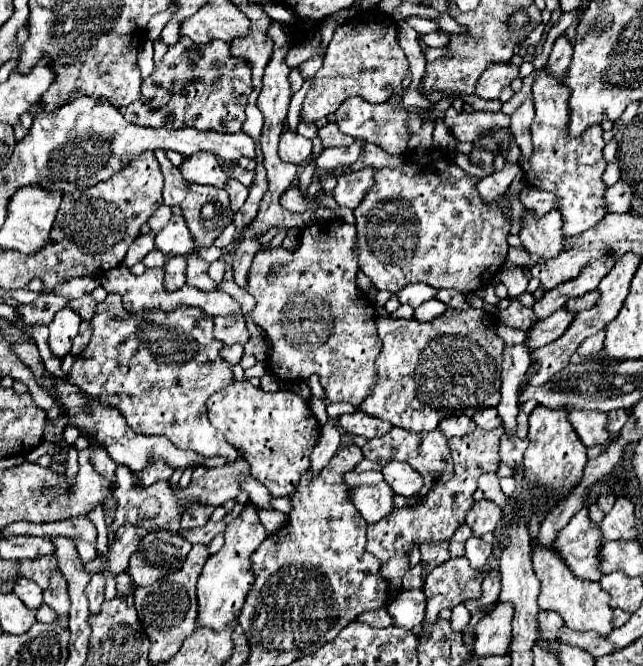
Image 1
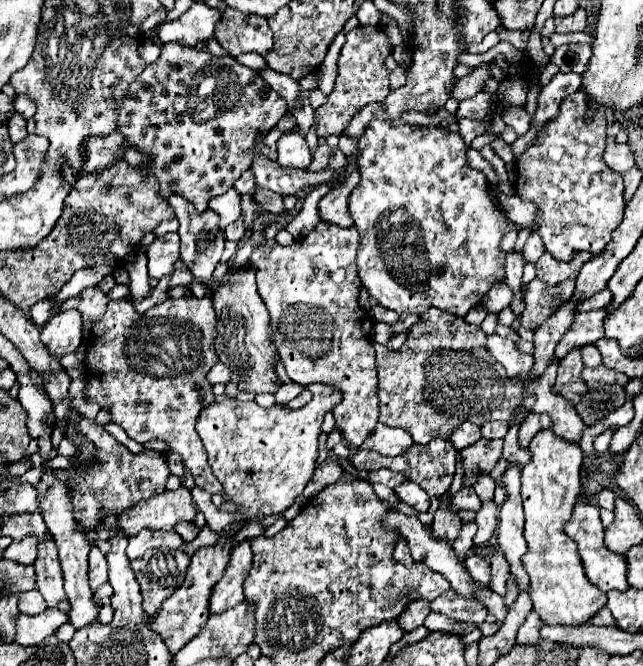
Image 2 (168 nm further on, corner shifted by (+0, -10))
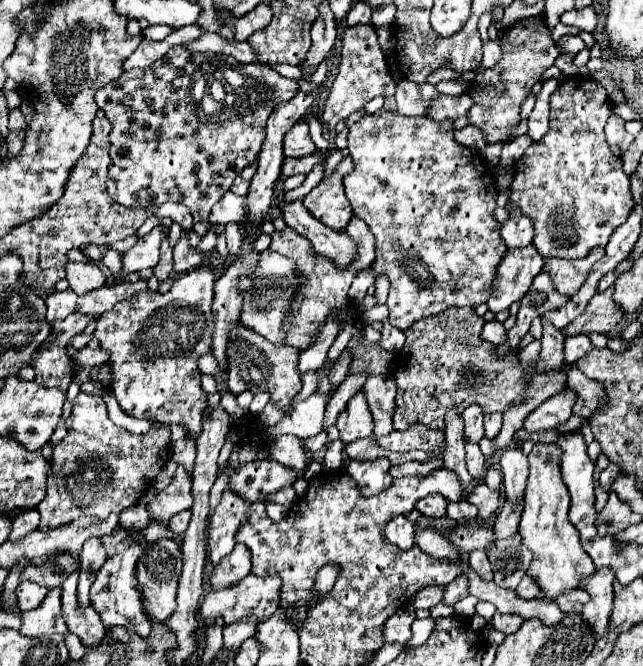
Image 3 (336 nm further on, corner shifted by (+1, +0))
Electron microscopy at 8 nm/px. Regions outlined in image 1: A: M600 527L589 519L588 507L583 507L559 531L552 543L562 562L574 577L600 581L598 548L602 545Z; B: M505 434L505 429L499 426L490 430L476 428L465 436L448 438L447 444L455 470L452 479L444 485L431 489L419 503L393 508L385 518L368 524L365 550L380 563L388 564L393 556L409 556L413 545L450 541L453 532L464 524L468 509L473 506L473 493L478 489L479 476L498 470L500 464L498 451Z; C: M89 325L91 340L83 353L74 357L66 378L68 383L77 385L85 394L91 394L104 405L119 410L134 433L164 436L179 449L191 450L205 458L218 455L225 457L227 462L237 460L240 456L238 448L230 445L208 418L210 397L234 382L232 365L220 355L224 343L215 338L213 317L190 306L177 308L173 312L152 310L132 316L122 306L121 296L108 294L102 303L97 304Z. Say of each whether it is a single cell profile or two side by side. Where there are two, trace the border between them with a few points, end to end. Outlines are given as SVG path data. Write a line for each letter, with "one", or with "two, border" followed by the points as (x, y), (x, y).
A: one
B: one
C: one

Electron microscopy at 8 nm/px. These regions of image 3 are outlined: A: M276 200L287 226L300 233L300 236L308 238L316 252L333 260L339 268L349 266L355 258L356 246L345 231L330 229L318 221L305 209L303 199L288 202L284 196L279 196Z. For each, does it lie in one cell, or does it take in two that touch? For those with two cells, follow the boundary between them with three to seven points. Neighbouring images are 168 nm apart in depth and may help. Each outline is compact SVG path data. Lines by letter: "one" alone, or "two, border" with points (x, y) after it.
A: one

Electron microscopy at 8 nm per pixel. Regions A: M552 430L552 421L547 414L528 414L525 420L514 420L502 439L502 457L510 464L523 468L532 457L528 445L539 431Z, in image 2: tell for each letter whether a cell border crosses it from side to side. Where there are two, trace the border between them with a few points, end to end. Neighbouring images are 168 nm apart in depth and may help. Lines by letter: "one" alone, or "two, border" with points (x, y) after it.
A: two, border (521, 420), (517, 430), (517, 442), (527, 448)

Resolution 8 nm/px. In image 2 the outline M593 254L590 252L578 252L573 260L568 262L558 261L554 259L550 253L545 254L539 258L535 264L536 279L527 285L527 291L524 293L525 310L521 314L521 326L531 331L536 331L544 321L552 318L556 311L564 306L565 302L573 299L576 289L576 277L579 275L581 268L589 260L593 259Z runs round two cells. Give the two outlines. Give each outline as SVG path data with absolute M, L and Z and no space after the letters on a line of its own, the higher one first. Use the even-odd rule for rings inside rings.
M545 252L537 263L534 263L537 267L536 279L545 281L548 287L560 286L560 283L568 282L568 279L576 280L583 265L593 257L590 252L578 252L573 260L563 262L554 259L550 253Z
M533 279L524 293L525 310L521 314L521 326L536 331L544 321L552 318L565 302L573 299L576 280L548 287L545 281Z

